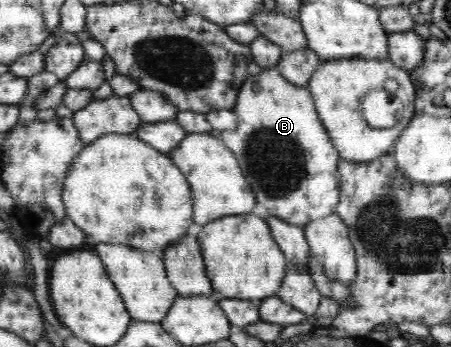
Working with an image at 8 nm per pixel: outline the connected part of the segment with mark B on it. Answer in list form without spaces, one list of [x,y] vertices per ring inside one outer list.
[[[277,68],[264,69],[262,73],[248,77],[243,83],[231,111],[236,115],[235,128],[221,131],[217,135],[238,158],[244,177],[256,194],[261,214],[278,217],[289,225],[304,227],[336,212],[340,194],[340,155],[318,116],[308,88],[290,85]]]

